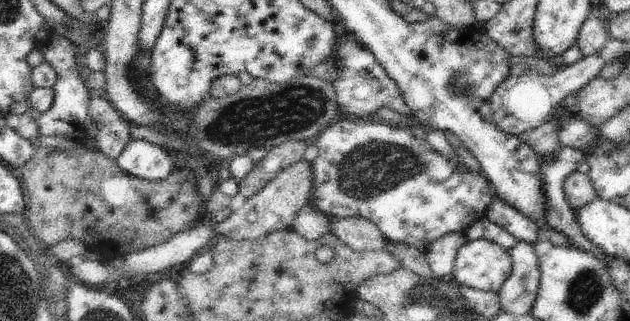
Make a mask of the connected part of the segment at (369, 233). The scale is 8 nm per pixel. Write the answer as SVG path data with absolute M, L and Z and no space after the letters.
M350 216L330 221L329 230L354 251L386 250L388 243L378 226L363 217Z

